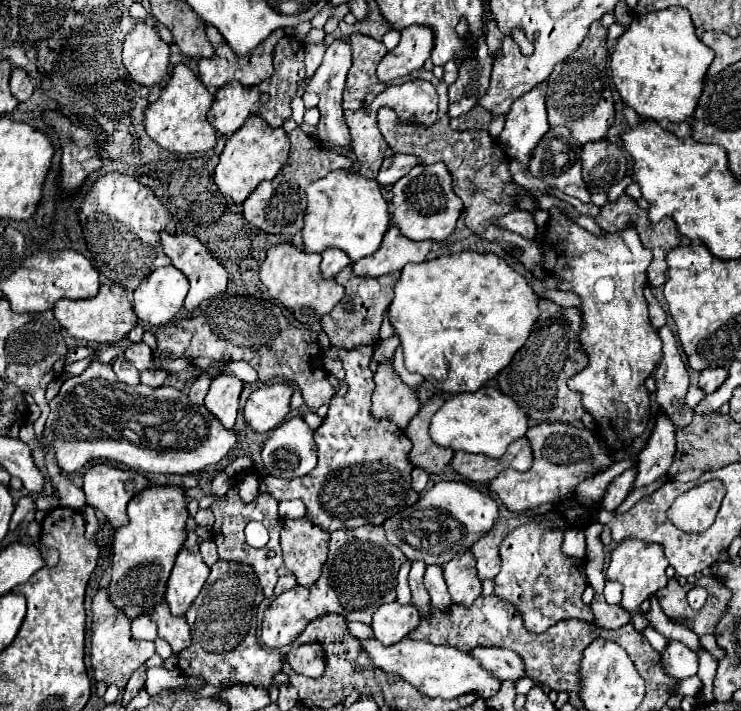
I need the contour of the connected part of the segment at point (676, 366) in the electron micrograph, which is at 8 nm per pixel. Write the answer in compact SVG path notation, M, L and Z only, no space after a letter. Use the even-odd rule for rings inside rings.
M668 326L658 330L662 340L662 360L654 368L652 376L656 380L656 400L668 418L674 420L674 426L684 428L692 420L694 410L686 406L686 390L688 390L688 372L682 362L682 356L676 348L676 338Z

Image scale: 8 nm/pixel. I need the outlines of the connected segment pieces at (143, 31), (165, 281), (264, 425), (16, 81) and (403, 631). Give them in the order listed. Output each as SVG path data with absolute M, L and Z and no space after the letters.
M138 22L124 40L122 62L132 80L142 86L154 86L168 76L168 58L170 46L150 24Z
M174 266L158 268L134 290L134 314L150 326L164 326L182 308L188 280Z
M276 382L260 386L248 396L248 402L244 406L246 424L260 434L278 428L290 412L290 396L292 396L290 384Z
M20 68L12 70L12 76L10 76L10 90L12 90L12 96L20 102L28 100L32 96L32 82L28 78L28 74Z
M390 602L390 604L382 604L376 610L372 630L374 636L384 646L390 646L400 642L404 636L408 636L418 624L420 624L420 616L412 604L402 606L398 602Z

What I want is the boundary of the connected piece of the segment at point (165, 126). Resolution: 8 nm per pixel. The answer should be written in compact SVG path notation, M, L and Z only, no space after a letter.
M178 64L160 98L146 108L146 132L156 144L170 152L192 154L212 150L216 146L216 128L206 120L212 102L214 94L208 92L186 64Z

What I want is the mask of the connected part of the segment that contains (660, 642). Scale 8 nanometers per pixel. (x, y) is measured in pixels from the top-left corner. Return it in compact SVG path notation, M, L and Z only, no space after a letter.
M646 626L646 628L642 630L642 634L650 640L650 644L652 644L658 652L662 652L662 650L664 650L664 644L668 644L668 638L664 638L662 634L658 634L654 628L648 628L648 626Z

